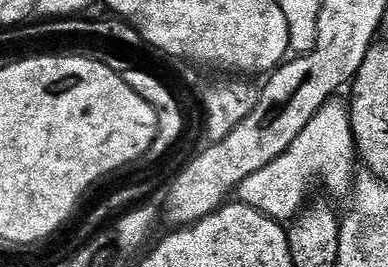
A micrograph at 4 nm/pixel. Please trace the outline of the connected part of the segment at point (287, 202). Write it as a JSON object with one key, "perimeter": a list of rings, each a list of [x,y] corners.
{"perimeter":[[[329,101],[316,116],[298,133],[294,145],[282,153],[266,169],[258,169],[238,188],[238,195],[248,206],[258,209],[277,221],[291,221],[300,214],[308,195],[308,182],[312,175],[322,175],[336,191],[347,192],[354,182],[352,166],[358,163],[356,140],[352,138],[352,121],[350,111],[337,101]]]}

